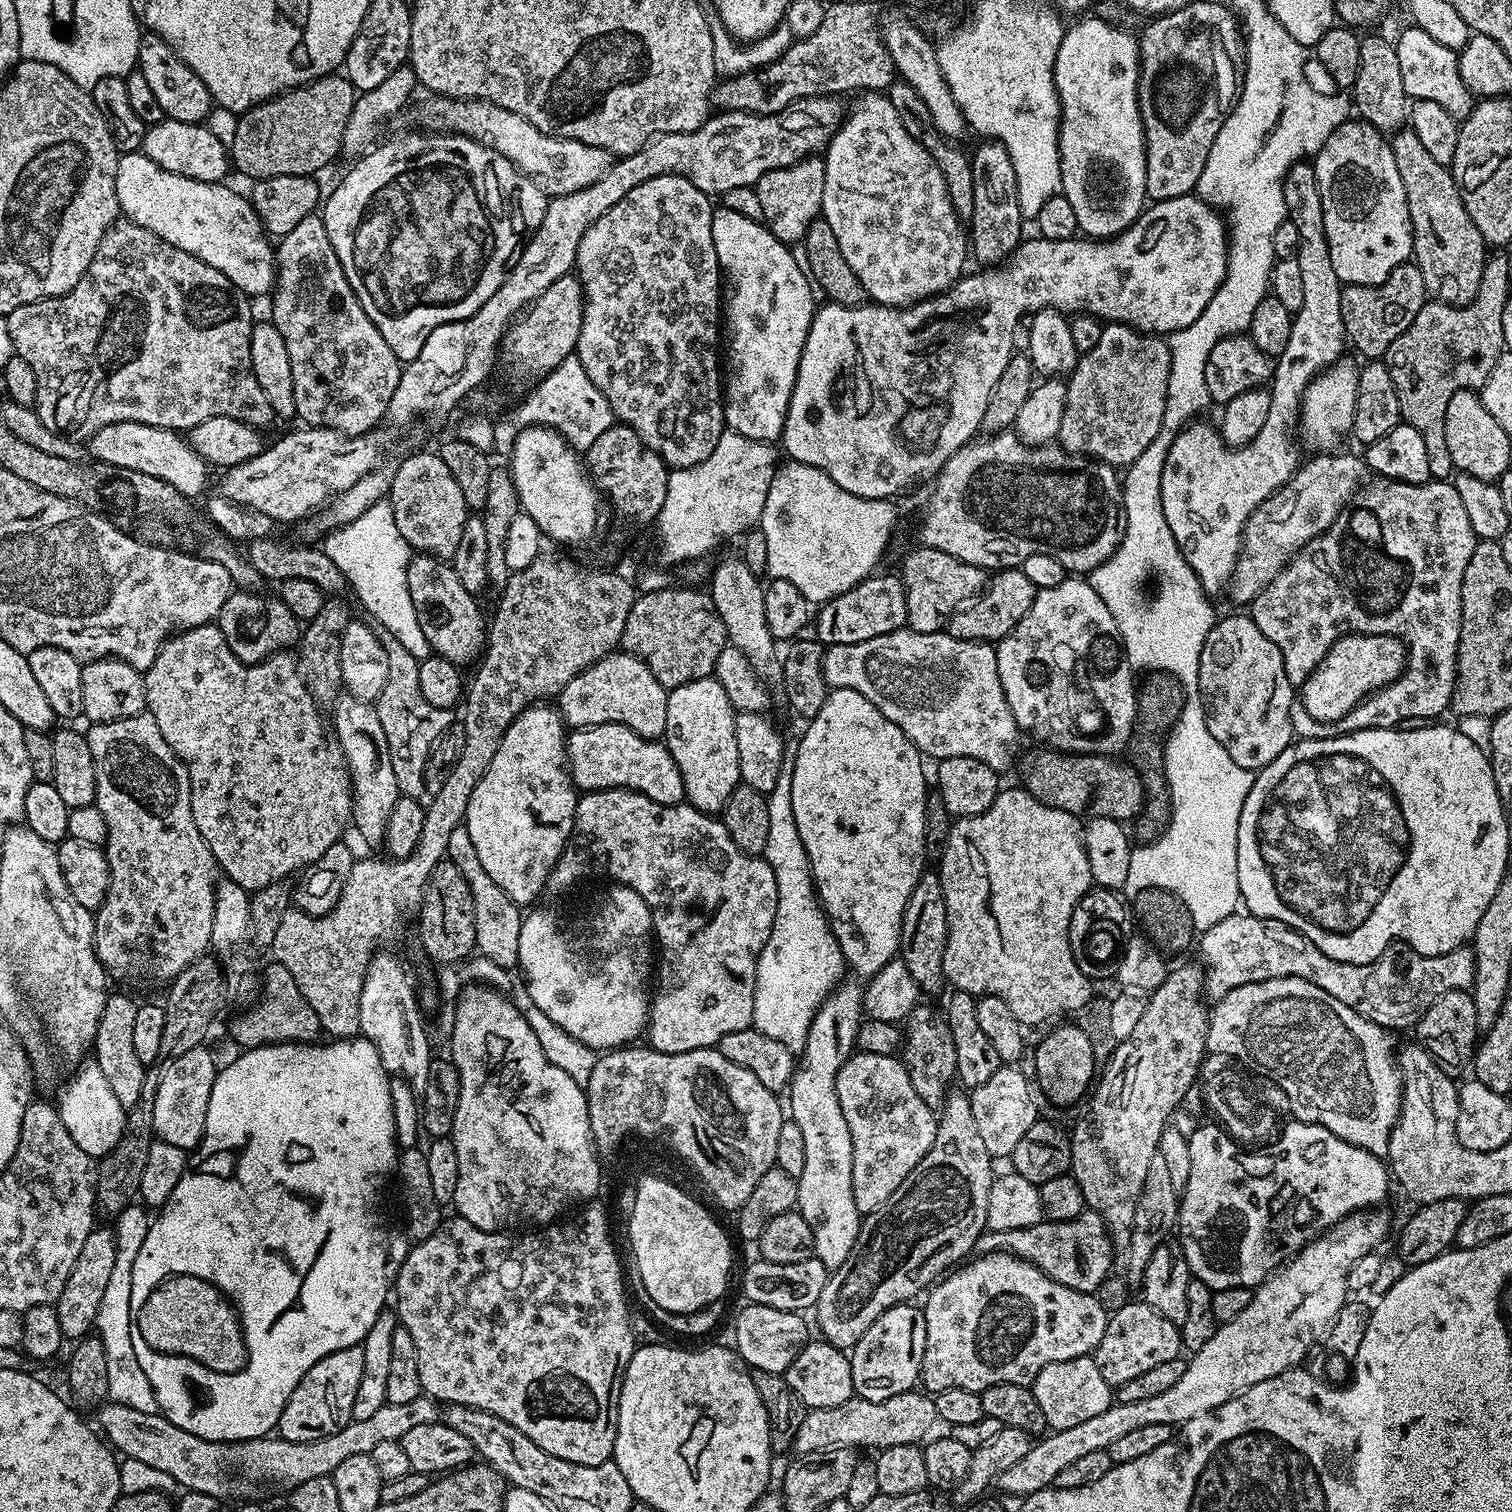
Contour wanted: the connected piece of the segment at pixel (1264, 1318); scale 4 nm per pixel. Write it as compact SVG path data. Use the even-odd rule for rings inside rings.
M1365 1210L1351 1212L1344 1220L1338 1221L1334 1227L1326 1229L1321 1236L1311 1240L1301 1252L1296 1253L1290 1260L1285 1260L1263 1284L1253 1291L1250 1306L1234 1318L1234 1322L1226 1322L1217 1327L1214 1338L1202 1346L1202 1350L1191 1353L1182 1378L1170 1386L1170 1390L1158 1394L1158 1398L1146 1398L1142 1402L1113 1403L1102 1414L1081 1422L1078 1426L1070 1426L1070 1430L1049 1431L1041 1435L1032 1445L1032 1449L1014 1466L1002 1470L995 1482L997 1489L1006 1496L1029 1496L1044 1488L1055 1485L1058 1473L1070 1462L1091 1454L1094 1450L1108 1448L1117 1438L1122 1438L1129 1430L1138 1430L1141 1426L1162 1426L1171 1424L1179 1426L1198 1418L1202 1414L1212 1412L1218 1406L1234 1400L1241 1392L1258 1382L1266 1382L1266 1378L1281 1376L1291 1368L1303 1365L1304 1355L1316 1344L1316 1339L1323 1337L1332 1319L1342 1310L1345 1300L1349 1299L1348 1274L1350 1266L1362 1258L1362 1254L1379 1249L1384 1235L1388 1232L1388 1216L1384 1210Z

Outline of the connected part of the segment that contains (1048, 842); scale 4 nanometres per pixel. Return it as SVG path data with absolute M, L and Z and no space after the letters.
M1005 787L994 798L990 810L977 816L962 816L953 823L948 841L944 847L944 856L938 862L938 871L942 890L946 894L946 918L948 919L948 937L946 938L946 954L944 955L944 979L957 992L968 992L974 997L997 996L1010 1006L1014 1018L1025 1026L1044 1024L1055 1016L1064 1016L1067 1012L1080 1012L1092 1000L1093 981L1088 979L1082 970L1078 970L1078 962L1074 962L1074 954L1070 950L1070 918L1074 914L1074 906L1093 887L1090 858L1084 849L1084 829L1081 817L1060 810L1049 804L1043 804L1034 798L1023 787Z

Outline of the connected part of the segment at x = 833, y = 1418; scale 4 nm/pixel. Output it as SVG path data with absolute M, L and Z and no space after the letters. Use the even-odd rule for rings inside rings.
M924 1390L894 1394L894 1398L886 1398L882 1402L853 1398L842 1402L842 1406L805 1411L802 1426L798 1426L798 1434L792 1440L791 1451L796 1456L805 1456L831 1448L879 1450L903 1444L920 1444L935 1424L938 1424L936 1402Z

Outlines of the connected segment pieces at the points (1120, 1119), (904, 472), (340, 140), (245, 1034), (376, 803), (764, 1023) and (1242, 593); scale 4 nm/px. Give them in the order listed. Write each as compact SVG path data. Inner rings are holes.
M1199 963L1196 964L1173 967L1164 979L1164 984L1147 997L1138 1026L1134 1026L1130 1038L1115 1045L1116 1049L1113 1050L1104 1073L1103 1068L1099 1073L1098 1083L1095 1085L1096 1097L1093 1098L1088 1113L1077 1122L1076 1129L1071 1129L1070 1132L1070 1175L1078 1182L1085 1205L1097 1212L1108 1225L1113 1245L1116 1246L1126 1246L1130 1242L1134 1210L1142 1194L1142 1182L1146 1182L1146 1169L1159 1153L1162 1134L1169 1127L1174 1113L1184 1104L1184 1095L1197 1083L1200 1066L1208 1052L1210 1008L1206 1003L1206 972Z
M1195 194L1157 200L1151 206L1145 207L1134 223L1125 232L1120 232L1106 240L1091 238L1073 238L1070 240L1036 240L1025 239L1016 251L1012 253L1007 264L983 269L980 274L961 275L960 279L946 292L931 296L929 300L920 300L906 308L887 308L884 304L865 302L856 308L824 302L817 307L812 315L812 325L806 334L806 342L802 350L802 358L798 362L798 374L794 382L794 390L790 394L790 406L784 423L782 445L791 459L814 466L825 472L842 490L854 494L858 498L871 500L887 500L896 498L899 492L907 490L911 484L919 480L931 481L940 467L954 455L963 444L969 443L981 431L982 414L986 414L986 405L996 382L1002 376L1002 371L1009 359L1014 355L1014 334L1018 332L1022 316L1031 315L1033 305L1020 304L1020 296L1029 292L1032 296L1068 296L1068 304L1072 310L1083 310L1089 316L1098 316L1101 321L1128 324L1142 333L1171 334L1190 326L1202 310L1206 310L1206 302L1214 298L1218 286L1223 282L1228 269L1228 234L1221 213L1200 199Z
M329 74L310 80L299 88L289 88L267 100L254 104L239 117L236 129L230 139L230 160L244 176L252 176L253 181L274 178L275 176L315 177L332 159L341 155L344 146L346 122L356 105L357 91L348 81L347 75Z
M272 962L262 972L262 987L255 997L254 1003L241 1016L236 1016L229 1026L228 1032L237 1044L237 1049L261 1048L267 1044L311 1044L321 1035L320 1019L306 998L302 998L302 990L298 990L298 982L286 970L286 966Z
M347 694L337 696L331 712L330 724L334 729L334 740L343 755L348 775L352 777L351 823L354 828L356 824L366 843L383 845L390 814L402 793L398 778L394 778L394 762L390 762L390 745L386 742L386 730L382 730L382 718L378 718L375 703Z
M799 735L787 737L782 770L778 774L778 786L767 793L770 831L763 857L774 870L774 882L778 882L778 910L774 926L770 930L770 938L766 938L766 946L762 946L756 963L752 1015L753 1028L766 1034L766 1038L774 1038L774 1042L782 1042L782 1046L786 1046L794 1054L803 1053L806 1038L812 1033L812 1019L846 976L844 955L816 894L810 858L806 854L806 846L802 846L798 822L794 822L792 777L801 743Z
M1339 452L1313 455L1314 458L1309 464L1307 461L1297 468L1291 480L1286 481L1269 500L1262 502L1262 506L1258 506L1254 514L1250 514L1250 518L1244 524L1242 552L1245 557L1252 556L1252 564L1244 562L1237 567L1234 589L1236 588L1238 599L1251 602L1282 569L1288 567L1288 561L1297 552L1304 549L1316 537L1323 536L1340 519L1345 509L1353 503L1354 497L1361 491L1360 479L1363 478L1364 472L1366 473L1366 464L1361 457L1359 460L1352 452Z

